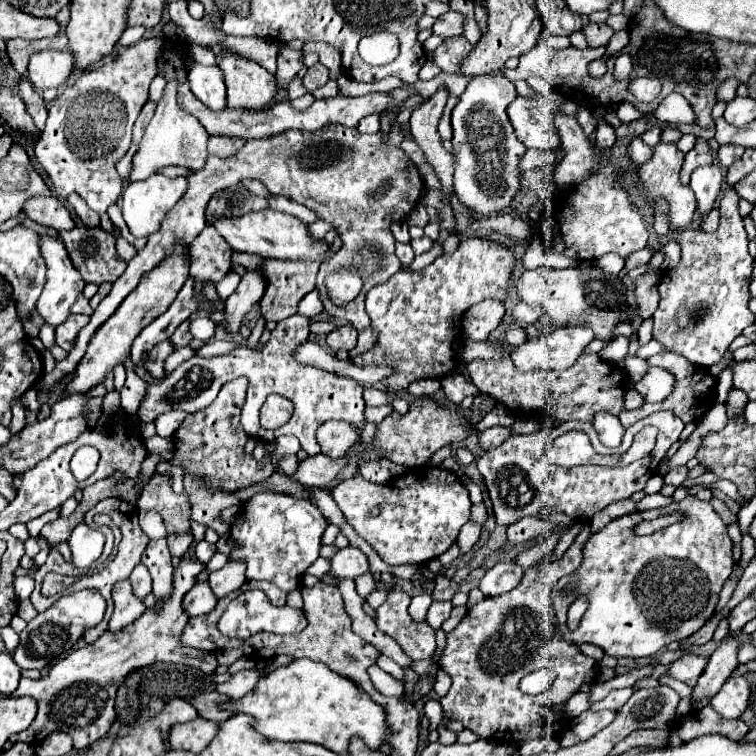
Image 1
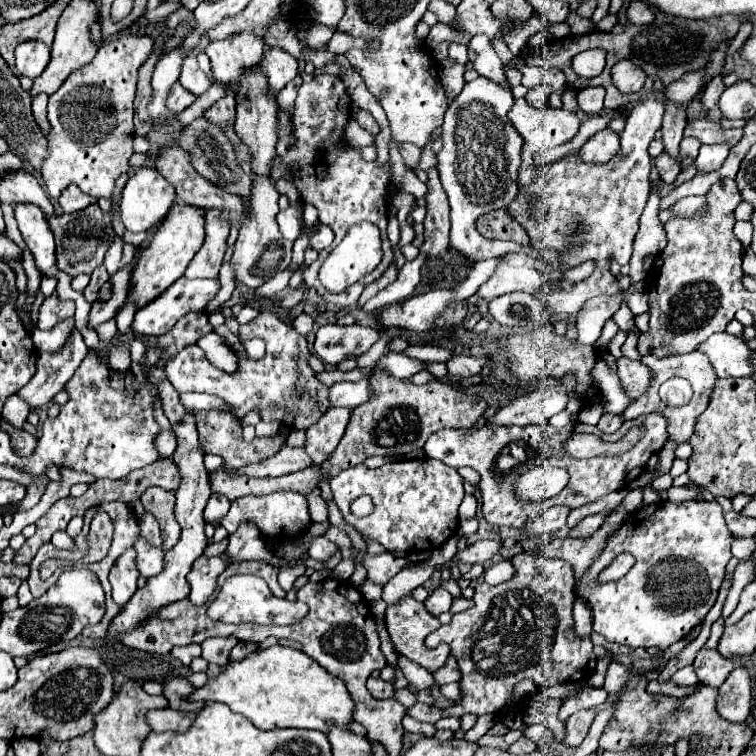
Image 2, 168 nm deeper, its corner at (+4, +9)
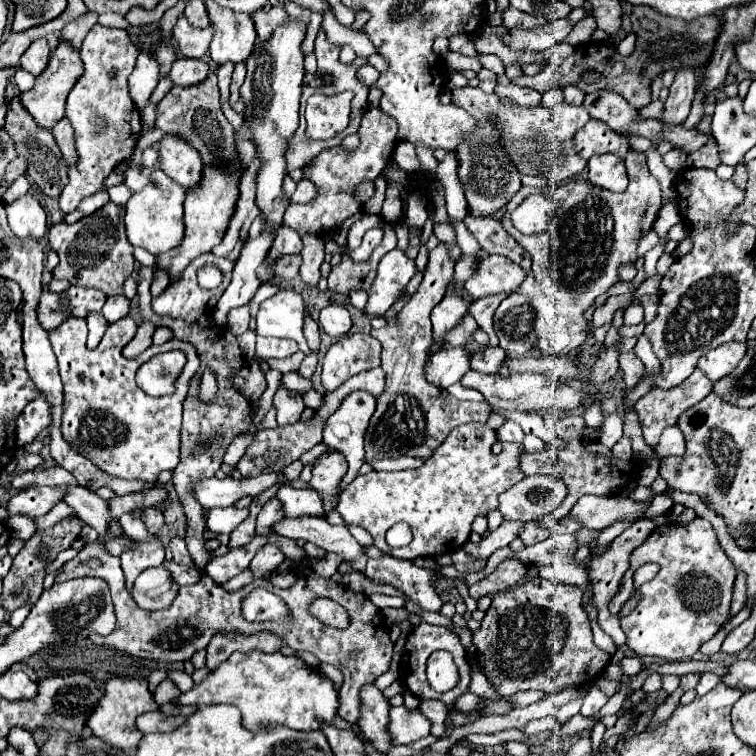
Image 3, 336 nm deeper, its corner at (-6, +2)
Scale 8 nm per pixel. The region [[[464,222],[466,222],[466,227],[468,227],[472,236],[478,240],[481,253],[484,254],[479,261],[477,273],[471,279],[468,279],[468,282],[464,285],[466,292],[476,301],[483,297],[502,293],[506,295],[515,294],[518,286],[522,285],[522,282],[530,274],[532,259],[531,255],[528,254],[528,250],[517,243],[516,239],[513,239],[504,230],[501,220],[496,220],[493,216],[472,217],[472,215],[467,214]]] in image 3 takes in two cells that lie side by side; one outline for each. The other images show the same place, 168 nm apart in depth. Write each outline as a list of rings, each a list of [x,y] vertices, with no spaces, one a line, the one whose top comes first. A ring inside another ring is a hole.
[[[467,214],[464,222],[472,236],[478,240],[482,254],[503,255],[524,270],[531,270],[531,255],[504,230],[501,220],[496,220],[493,216],[472,217]]]
[[[484,254],[479,261],[477,273],[471,279],[468,279],[464,288],[476,301],[483,297],[502,293],[506,295],[515,294],[518,286],[522,285],[529,274],[529,270],[524,270],[508,257]]]

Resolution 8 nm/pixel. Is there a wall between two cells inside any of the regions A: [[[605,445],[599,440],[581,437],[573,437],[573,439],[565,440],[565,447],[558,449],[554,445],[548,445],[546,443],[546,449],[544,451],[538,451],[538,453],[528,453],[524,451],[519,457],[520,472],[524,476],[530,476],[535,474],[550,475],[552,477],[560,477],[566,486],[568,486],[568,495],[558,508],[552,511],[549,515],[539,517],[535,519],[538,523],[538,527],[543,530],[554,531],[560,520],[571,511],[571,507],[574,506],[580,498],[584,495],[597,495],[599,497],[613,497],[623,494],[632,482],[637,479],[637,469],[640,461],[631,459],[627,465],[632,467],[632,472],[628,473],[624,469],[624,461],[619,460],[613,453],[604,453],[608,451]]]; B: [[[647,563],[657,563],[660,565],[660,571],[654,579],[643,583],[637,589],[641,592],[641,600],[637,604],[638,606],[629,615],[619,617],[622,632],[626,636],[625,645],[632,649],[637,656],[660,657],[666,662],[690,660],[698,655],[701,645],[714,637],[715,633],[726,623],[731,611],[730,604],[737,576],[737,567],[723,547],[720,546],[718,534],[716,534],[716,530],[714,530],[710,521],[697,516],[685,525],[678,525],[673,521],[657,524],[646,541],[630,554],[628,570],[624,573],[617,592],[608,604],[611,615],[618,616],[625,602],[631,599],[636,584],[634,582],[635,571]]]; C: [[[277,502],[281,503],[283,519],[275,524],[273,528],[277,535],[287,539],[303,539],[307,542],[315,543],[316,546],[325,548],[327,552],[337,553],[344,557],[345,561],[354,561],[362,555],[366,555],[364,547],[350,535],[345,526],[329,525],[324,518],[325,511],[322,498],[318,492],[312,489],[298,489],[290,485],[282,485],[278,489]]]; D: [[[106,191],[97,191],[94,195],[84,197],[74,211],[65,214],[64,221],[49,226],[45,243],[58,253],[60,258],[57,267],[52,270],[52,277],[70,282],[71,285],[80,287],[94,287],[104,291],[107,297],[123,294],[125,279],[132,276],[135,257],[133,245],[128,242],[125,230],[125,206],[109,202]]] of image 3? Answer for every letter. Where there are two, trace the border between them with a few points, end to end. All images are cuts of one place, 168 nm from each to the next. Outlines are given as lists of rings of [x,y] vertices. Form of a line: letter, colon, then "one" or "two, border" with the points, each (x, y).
A: one
B: one
C: two, border (323, 516), (309, 517), (304, 515), (296, 518), (283, 518)
D: two, border (109, 202), (106, 202), (92, 214), (88, 214), (75, 222), (63, 222)

